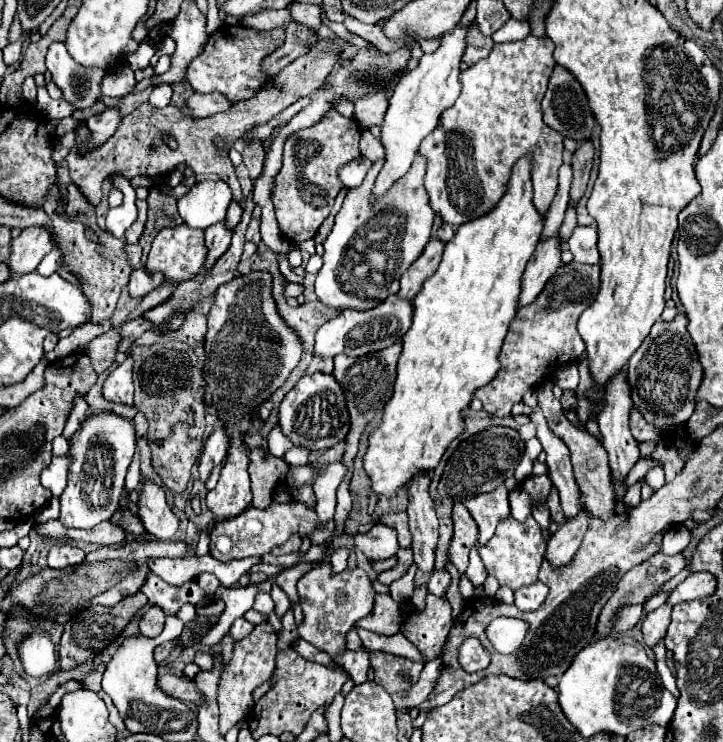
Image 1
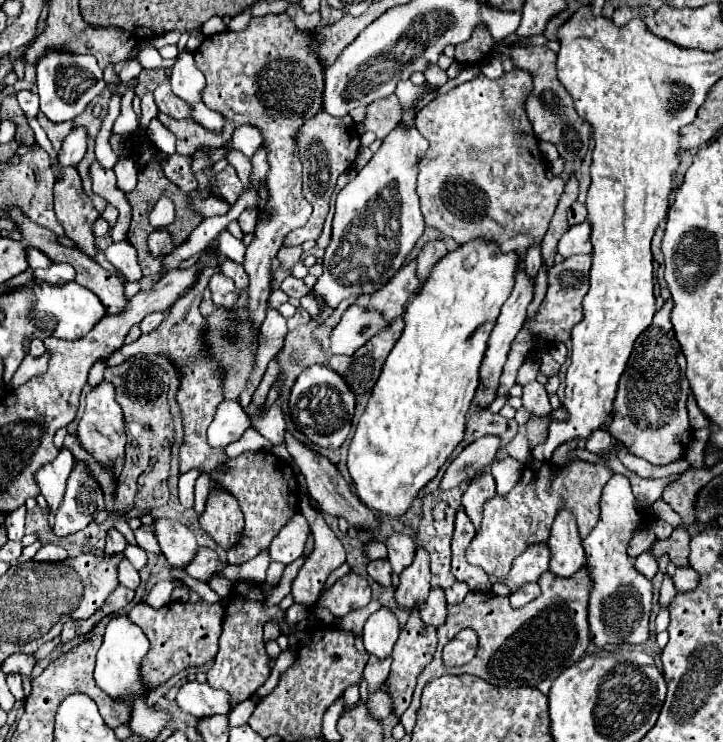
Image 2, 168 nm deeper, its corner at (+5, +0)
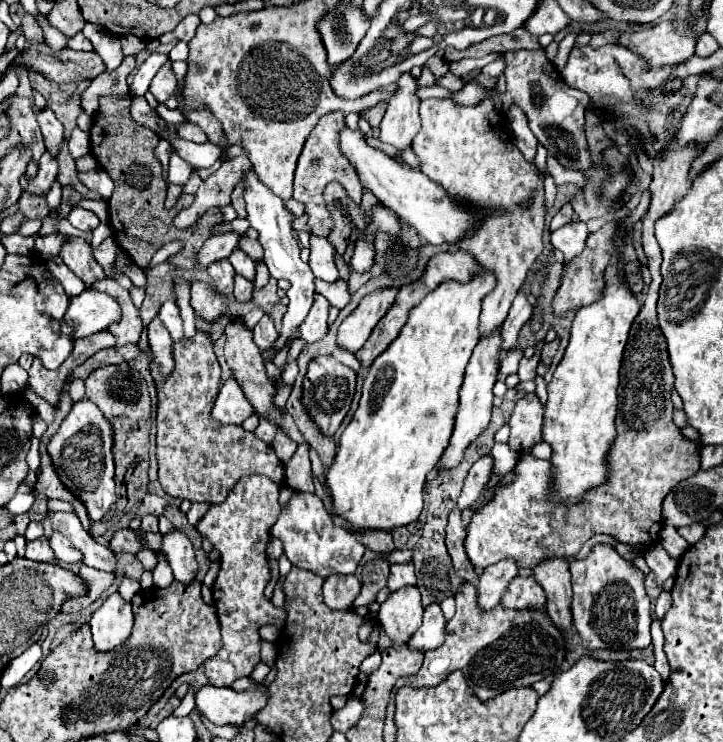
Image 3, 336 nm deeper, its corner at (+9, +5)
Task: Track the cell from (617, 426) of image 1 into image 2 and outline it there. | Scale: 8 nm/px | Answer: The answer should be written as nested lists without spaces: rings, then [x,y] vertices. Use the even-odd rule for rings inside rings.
[[[613,475],[611,481],[603,487],[603,501],[601,501],[601,519],[597,527],[591,531],[589,537],[585,537],[583,547],[587,553],[587,567],[591,569],[593,579],[593,591],[589,599],[589,629],[593,643],[599,647],[605,645],[621,645],[621,643],[645,643],[649,637],[649,613],[651,613],[651,581],[643,577],[631,563],[627,555],[627,545],[633,537],[633,533],[641,527],[641,505],[635,501],[631,483],[625,475]]]

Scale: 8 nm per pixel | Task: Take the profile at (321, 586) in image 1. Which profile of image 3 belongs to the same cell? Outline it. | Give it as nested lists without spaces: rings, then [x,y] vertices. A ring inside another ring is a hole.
[[[353,574],[329,576],[323,584],[325,604],[331,610],[349,610],[353,608],[353,600],[357,598],[359,590],[361,590],[361,582]]]

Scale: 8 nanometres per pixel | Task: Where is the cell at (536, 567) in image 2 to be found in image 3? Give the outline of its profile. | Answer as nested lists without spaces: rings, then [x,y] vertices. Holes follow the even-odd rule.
[[[503,560],[499,564],[493,564],[491,568],[485,568],[479,576],[477,584],[477,604],[483,610],[491,610],[499,604],[501,594],[505,592],[507,584],[519,574],[519,568],[513,560]]]

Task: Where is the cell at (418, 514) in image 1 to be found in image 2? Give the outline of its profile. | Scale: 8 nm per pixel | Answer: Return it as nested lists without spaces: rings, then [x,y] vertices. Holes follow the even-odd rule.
[[[417,545],[415,559],[413,559],[411,567],[403,569],[401,583],[395,591],[395,599],[397,599],[399,605],[415,609],[427,599],[429,589],[431,589],[431,585],[429,585],[429,579],[431,579],[429,565],[431,565],[431,561],[429,561],[427,549],[423,549],[423,545]]]

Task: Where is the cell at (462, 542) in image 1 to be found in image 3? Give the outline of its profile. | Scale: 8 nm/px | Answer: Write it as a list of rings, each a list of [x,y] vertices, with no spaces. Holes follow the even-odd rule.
[[[453,510],[451,516],[449,516],[449,522],[447,522],[447,536],[445,536],[445,544],[447,544],[447,550],[449,550],[449,556],[453,560],[453,566],[457,570],[457,574],[467,580],[469,584],[477,584],[479,576],[475,574],[473,570],[473,564],[469,562],[467,558],[467,552],[465,552],[465,526],[461,522],[461,510]]]

